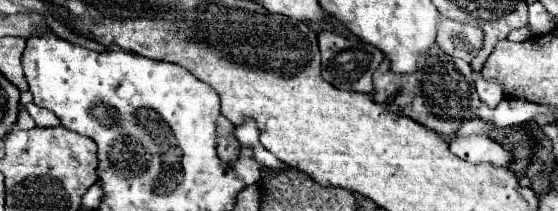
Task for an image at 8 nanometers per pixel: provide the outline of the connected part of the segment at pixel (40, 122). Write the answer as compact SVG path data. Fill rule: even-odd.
M30 102L28 106L26 106L26 110L30 112L30 116L34 118L34 122L36 122L36 126L42 126L42 128L48 128L48 126L58 126L60 124L60 120L50 112L50 110L46 110L46 108L40 108L40 106L36 106L34 102Z

